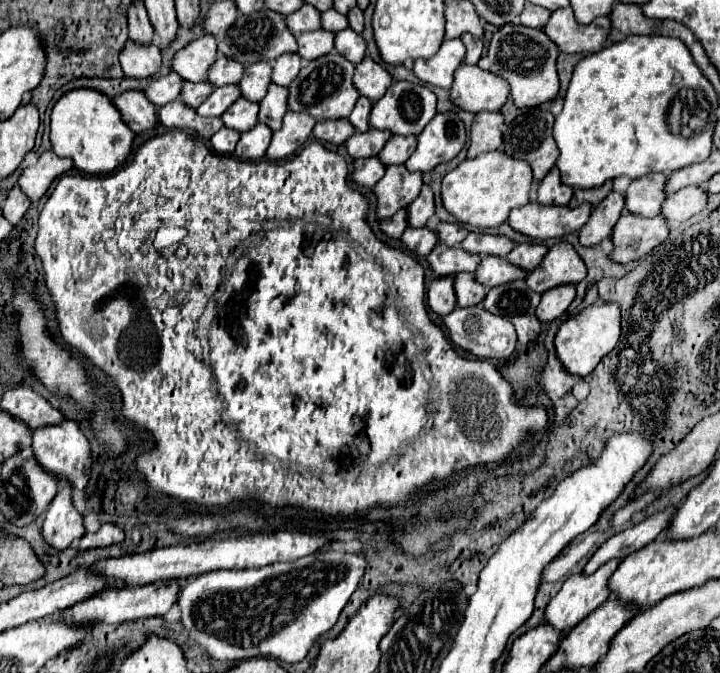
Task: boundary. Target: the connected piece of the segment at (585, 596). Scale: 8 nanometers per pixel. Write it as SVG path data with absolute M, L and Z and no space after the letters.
M611 560L609 564L603 564L599 570L595 570L591 576L569 576L557 596L551 598L551 602L547 604L545 624L561 632L573 630L573 626L577 626L581 618L591 614L605 602L605 598L609 598L605 594L605 578L613 574L617 564L619 560Z

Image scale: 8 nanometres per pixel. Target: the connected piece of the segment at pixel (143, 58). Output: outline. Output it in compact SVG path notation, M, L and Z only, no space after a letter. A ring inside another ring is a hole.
M133 42L125 44L125 50L121 52L121 66L125 76L129 78L149 78L155 76L161 68L161 50L153 44L139 46Z

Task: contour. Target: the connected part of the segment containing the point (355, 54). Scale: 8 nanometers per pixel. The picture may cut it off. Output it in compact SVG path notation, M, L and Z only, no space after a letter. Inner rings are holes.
M345 28L335 34L335 50L339 54L345 54L345 58L349 58L353 64L357 64L365 56L367 42L353 28Z

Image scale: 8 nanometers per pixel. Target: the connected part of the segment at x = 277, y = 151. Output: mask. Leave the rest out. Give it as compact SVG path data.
M287 110L283 118L283 128L273 132L273 140L271 140L267 158L279 160L279 158L287 158L295 154L311 138L315 122L317 120L311 114Z

